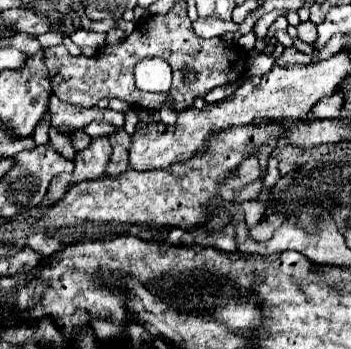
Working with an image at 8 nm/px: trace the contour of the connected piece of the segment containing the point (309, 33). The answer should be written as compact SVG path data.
M311 21L301 23L301 25L297 27L297 35L299 35L299 39L301 39L301 41L305 41L305 43L313 45L313 43L317 41L317 27L315 27Z

